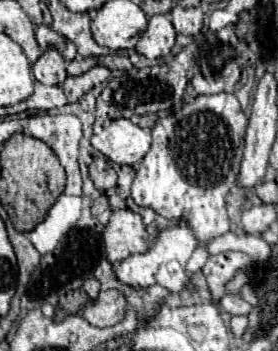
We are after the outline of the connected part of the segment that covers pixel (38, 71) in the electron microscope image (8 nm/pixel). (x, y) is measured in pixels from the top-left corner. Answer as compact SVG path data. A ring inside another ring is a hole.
M55 48L45 50L43 56L33 64L33 74L41 84L61 86L67 78L63 56Z

